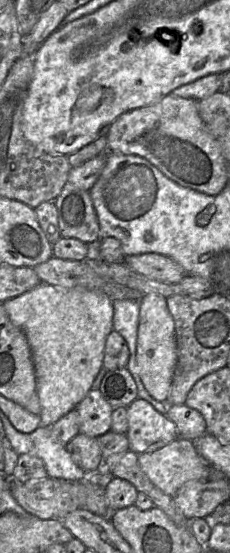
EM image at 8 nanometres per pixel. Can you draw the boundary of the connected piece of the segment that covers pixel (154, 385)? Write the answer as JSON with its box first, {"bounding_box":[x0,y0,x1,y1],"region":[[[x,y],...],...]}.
{"bounding_box":[136,293,177,401],"region":[[[157,293],[143,294],[140,300],[136,362],[140,378],[156,400],[165,401],[171,390],[177,365],[175,324],[167,307],[167,298]]]}

